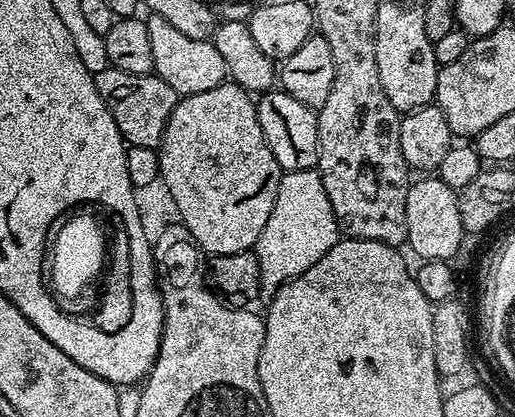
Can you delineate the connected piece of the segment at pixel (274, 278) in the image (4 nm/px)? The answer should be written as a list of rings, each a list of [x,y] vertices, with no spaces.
[[[317,169],[285,171],[276,192],[276,204],[272,204],[272,216],[268,216],[268,224],[264,224],[264,232],[260,232],[253,248],[260,264],[261,297],[273,298],[283,284],[308,272],[339,241],[338,218]]]

